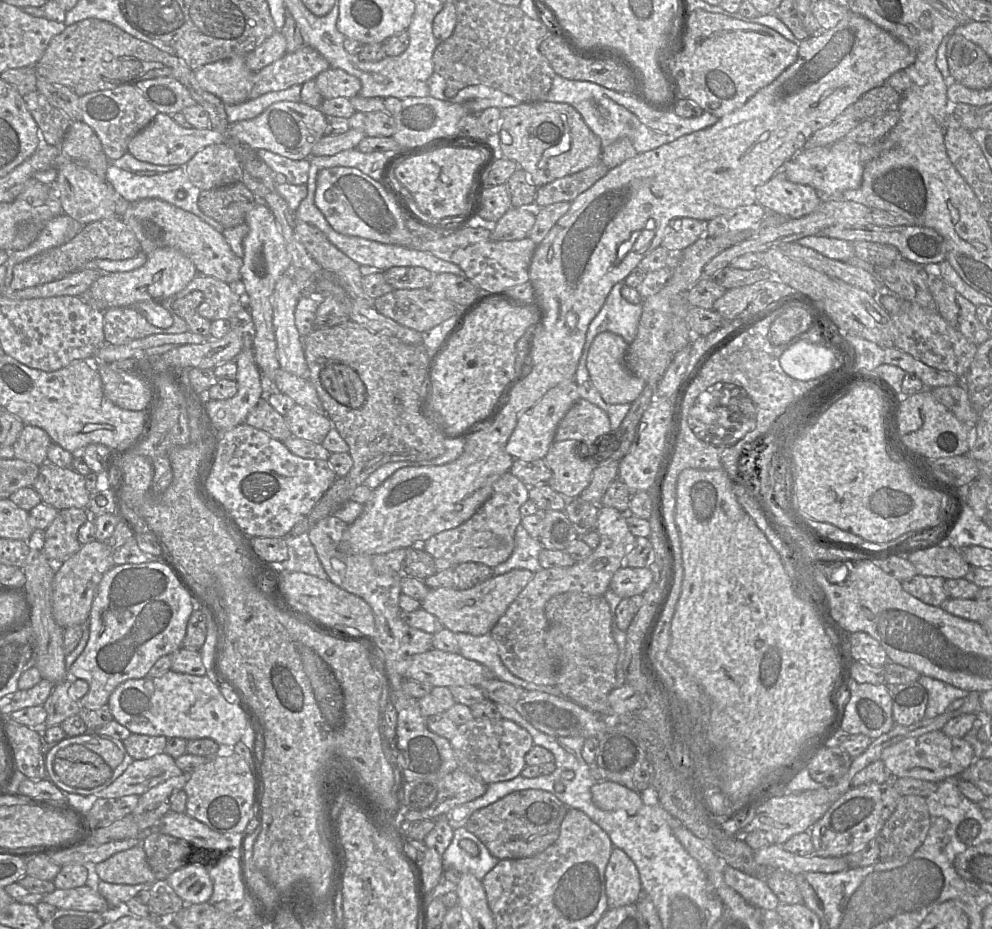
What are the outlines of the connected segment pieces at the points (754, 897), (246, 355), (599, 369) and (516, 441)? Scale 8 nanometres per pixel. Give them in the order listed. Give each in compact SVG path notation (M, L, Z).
M726 865L723 870L725 883L747 902L762 910L775 910L779 900L765 880L752 877Z
M243 349L235 358L237 393L223 400L207 400L206 410L214 425L225 432L245 423L263 394L262 373L253 349Z
M602 332L595 337L589 349L587 368L594 386L607 404L631 404L645 387L645 382L626 367L625 356L628 346L620 335Z
M575 380L563 381L547 391L533 407L523 412L519 417L516 427L507 441L507 453L514 459L525 461L544 459L554 442L559 422L579 398Z

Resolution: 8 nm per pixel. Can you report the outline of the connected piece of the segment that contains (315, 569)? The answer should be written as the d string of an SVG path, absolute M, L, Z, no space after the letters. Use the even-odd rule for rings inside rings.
M307 532L284 538L288 547L288 558L278 564L281 570L302 572L320 579L329 579Z

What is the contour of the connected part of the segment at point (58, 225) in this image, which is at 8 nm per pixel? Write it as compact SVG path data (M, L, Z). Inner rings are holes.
M64 213L51 219L40 232L37 239L23 250L10 251L6 265L5 286L10 287L13 267L34 255L66 243L66 234L72 218Z

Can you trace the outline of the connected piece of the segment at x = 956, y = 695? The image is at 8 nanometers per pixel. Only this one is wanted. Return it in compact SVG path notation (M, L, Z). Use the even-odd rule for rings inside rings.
M920 675L918 682L928 693L928 704L924 718L932 719L945 713L948 706L956 699L967 697L965 690L947 684L943 681Z

